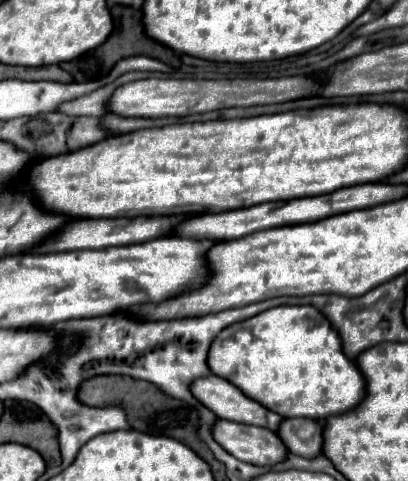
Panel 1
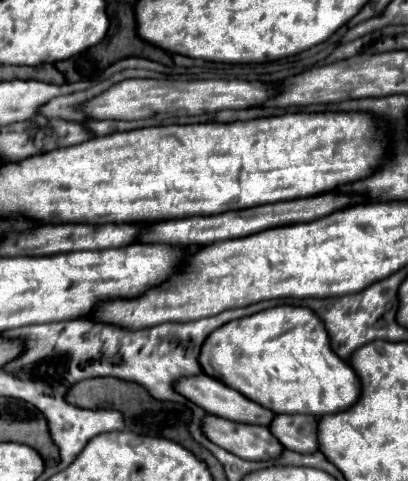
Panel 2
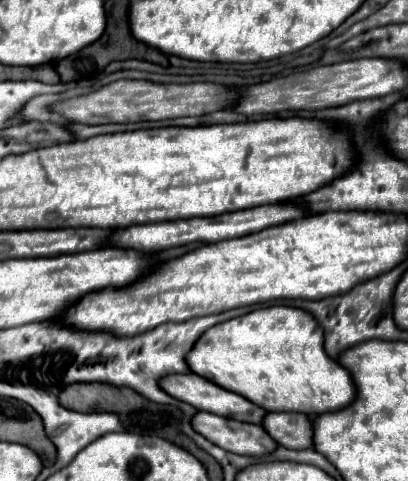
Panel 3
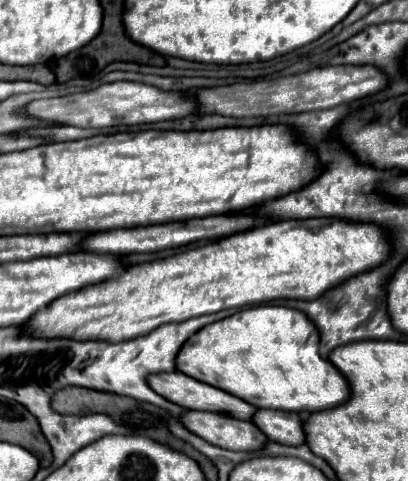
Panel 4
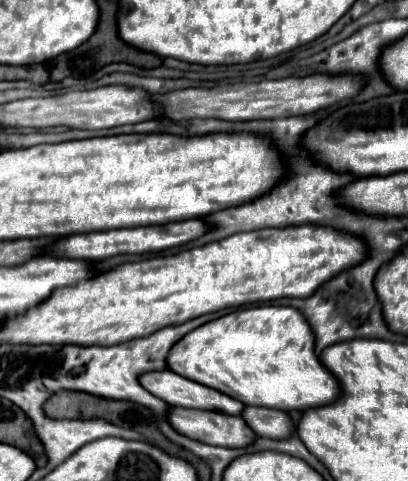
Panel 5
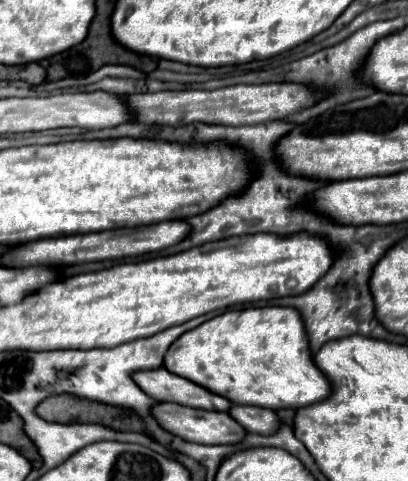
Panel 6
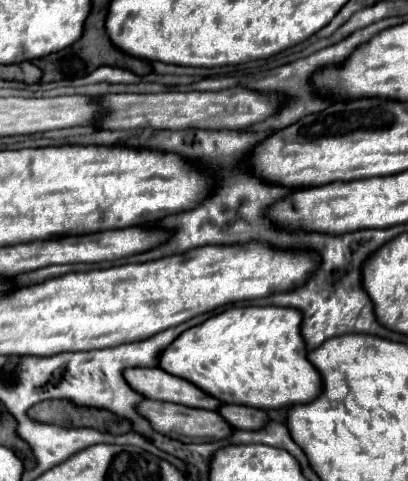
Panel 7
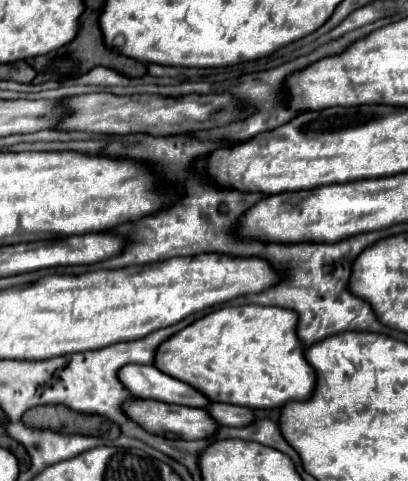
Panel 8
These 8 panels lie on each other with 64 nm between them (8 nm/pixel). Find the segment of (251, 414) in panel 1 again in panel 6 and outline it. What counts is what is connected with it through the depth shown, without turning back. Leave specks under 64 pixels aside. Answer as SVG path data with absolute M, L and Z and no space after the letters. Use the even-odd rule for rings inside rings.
M166 368L140 370L132 374L132 380L138 384L142 392L146 392L156 402L176 402L190 408L210 408L218 412L228 412L228 408L232 406L222 396L214 396L212 392L200 388L194 382L188 382L186 378L170 374ZM200 404L226 404L226 406L200 406Z

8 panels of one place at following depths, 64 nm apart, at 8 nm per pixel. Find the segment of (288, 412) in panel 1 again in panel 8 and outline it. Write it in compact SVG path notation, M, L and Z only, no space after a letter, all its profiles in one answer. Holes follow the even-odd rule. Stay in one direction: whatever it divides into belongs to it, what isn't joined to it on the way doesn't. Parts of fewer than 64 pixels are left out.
M260 304L226 306L198 318L158 346L154 366L176 380L190 384L208 400L220 398L218 402L246 408L280 408L290 400L306 400L316 384L314 368L306 362L304 348L300 340L296 340L296 316L284 308Z

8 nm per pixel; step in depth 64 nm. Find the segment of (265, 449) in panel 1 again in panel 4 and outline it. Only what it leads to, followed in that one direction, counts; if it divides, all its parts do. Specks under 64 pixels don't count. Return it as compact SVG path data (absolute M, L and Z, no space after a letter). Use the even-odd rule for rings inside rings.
M186 410L178 416L178 420L188 428L192 434L204 438L206 442L232 448L232 450L258 450L266 444L266 436L246 420L238 420L232 416L216 414L216 412L200 412L200 410Z

